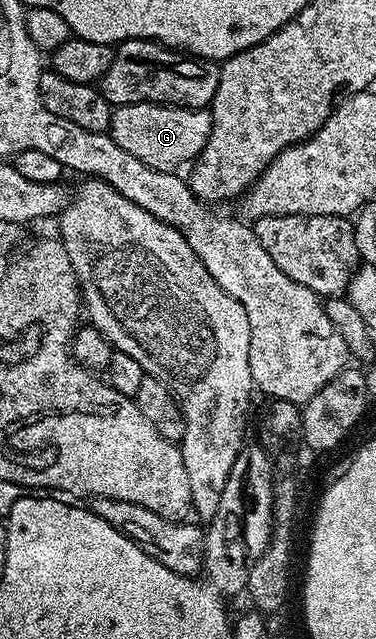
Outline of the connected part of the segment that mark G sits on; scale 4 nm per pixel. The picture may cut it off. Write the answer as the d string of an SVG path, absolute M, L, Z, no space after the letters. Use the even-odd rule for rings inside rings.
M146 101L136 105L118 106L111 114L109 135L115 140L117 147L122 147L125 151L129 151L129 155L141 159L141 163L145 163L145 167L153 167L157 171L173 173L182 170L183 164L186 166L188 163L194 162L195 158L199 156L199 152L205 147L210 130L210 108L183 109L180 105L154 105Z

